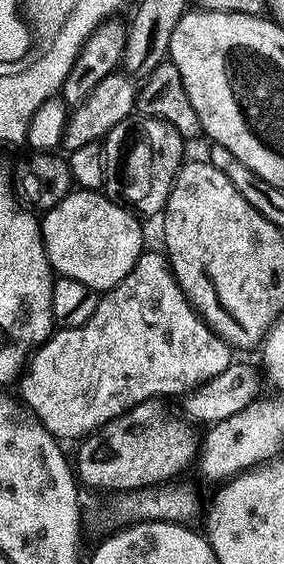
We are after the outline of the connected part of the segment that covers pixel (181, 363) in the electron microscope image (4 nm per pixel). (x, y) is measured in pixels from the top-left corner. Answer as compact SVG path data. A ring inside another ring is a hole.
M144 251L137 259L137 263L133 267L133 271L129 271L129 275L125 275L125 279L120 285L114 285L112 289L106 290L100 296L97 303L97 311L93 311L93 315L89 315L89 319L81 327L73 327L72 329L56 328L52 336L48 337L29 358L29 364L26 366L23 377L23 401L31 408L30 416L34 418L38 424L44 429L48 429L52 437L56 439L64 439L63 437L75 437L74 439L82 439L89 433L100 429L102 425L108 425L113 418L119 417L128 409L139 405L142 401L152 399L167 399L170 393L179 393L178 395L186 395L193 389L198 389L200 385L204 385L209 379L213 379L217 375L221 375L221 371L225 371L233 364L232 346L228 345L214 328L210 329L201 318L198 317L196 306L188 301L183 294L183 289L175 281L175 275L171 271L170 264L162 252L151 253Z

